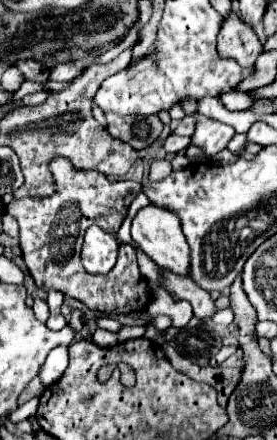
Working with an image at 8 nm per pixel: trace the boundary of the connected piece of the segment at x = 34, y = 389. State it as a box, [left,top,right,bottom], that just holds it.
[19,377,45,405]

